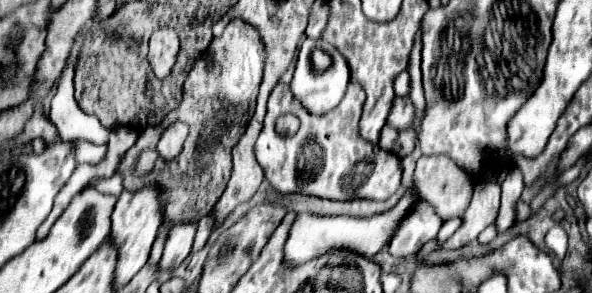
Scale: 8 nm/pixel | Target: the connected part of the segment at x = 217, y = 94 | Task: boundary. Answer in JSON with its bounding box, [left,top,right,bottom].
[118,20,266,226]

